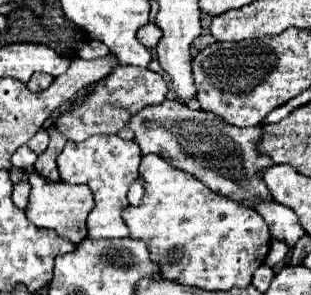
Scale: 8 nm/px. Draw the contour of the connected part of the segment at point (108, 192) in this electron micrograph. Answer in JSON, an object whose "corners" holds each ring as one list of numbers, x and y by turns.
{"corners":[[92,136,84,142,66,142,62,154,58,156,60,178,68,184,86,184,94,194,94,210,88,216,88,236,90,238,124,238,128,236,128,226,122,220,122,212,128,206,126,194,134,180,138,180,138,164,142,152,134,140,122,140,120,136]]}

